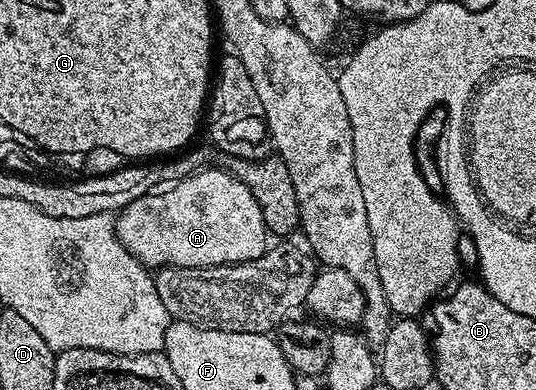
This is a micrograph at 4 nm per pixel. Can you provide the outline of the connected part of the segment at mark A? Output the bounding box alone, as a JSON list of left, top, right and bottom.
[115,168,270,269]

